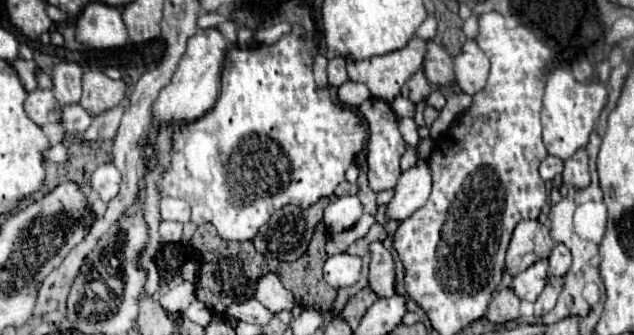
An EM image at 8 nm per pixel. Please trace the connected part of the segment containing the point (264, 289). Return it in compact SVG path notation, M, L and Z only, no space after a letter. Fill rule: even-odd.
M266 273L258 279L254 297L264 307L268 307L272 313L278 313L278 311L284 311L284 309L290 311L294 305L298 305L294 295L288 289L284 289L284 285L280 283L280 279L274 273Z

